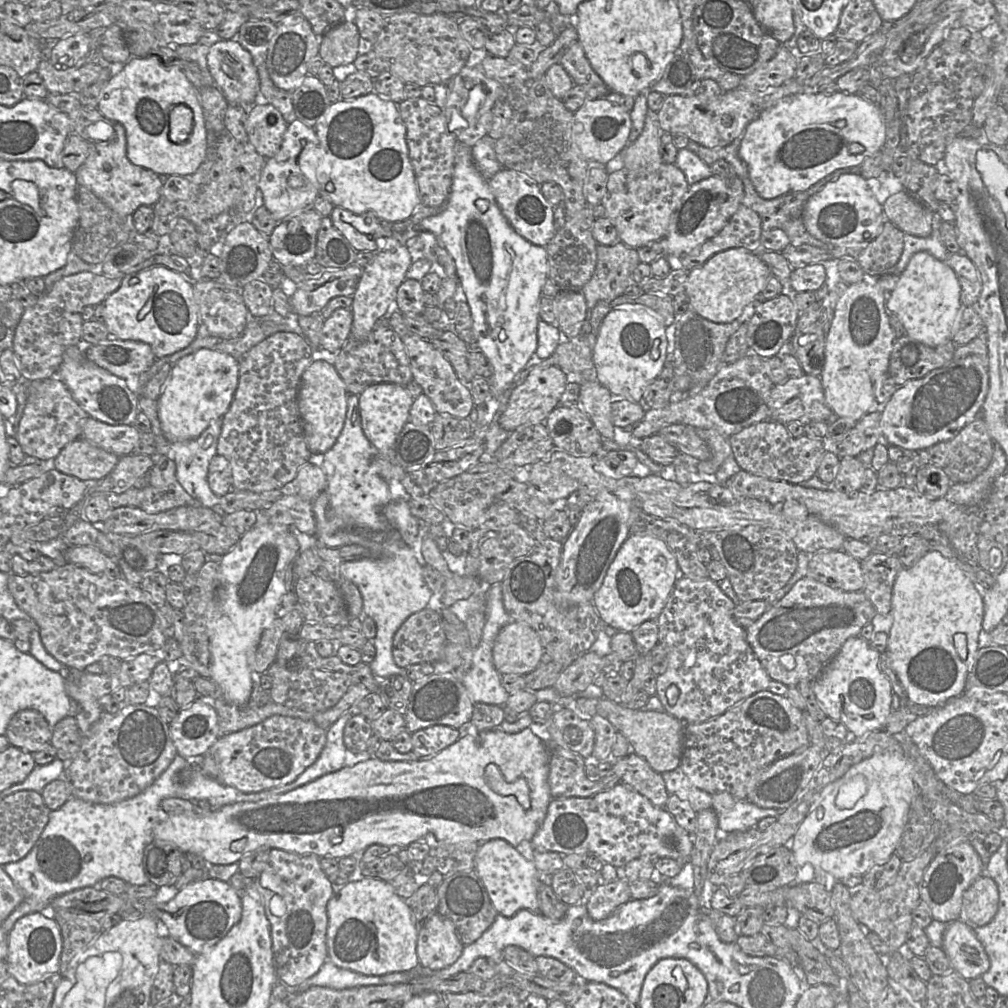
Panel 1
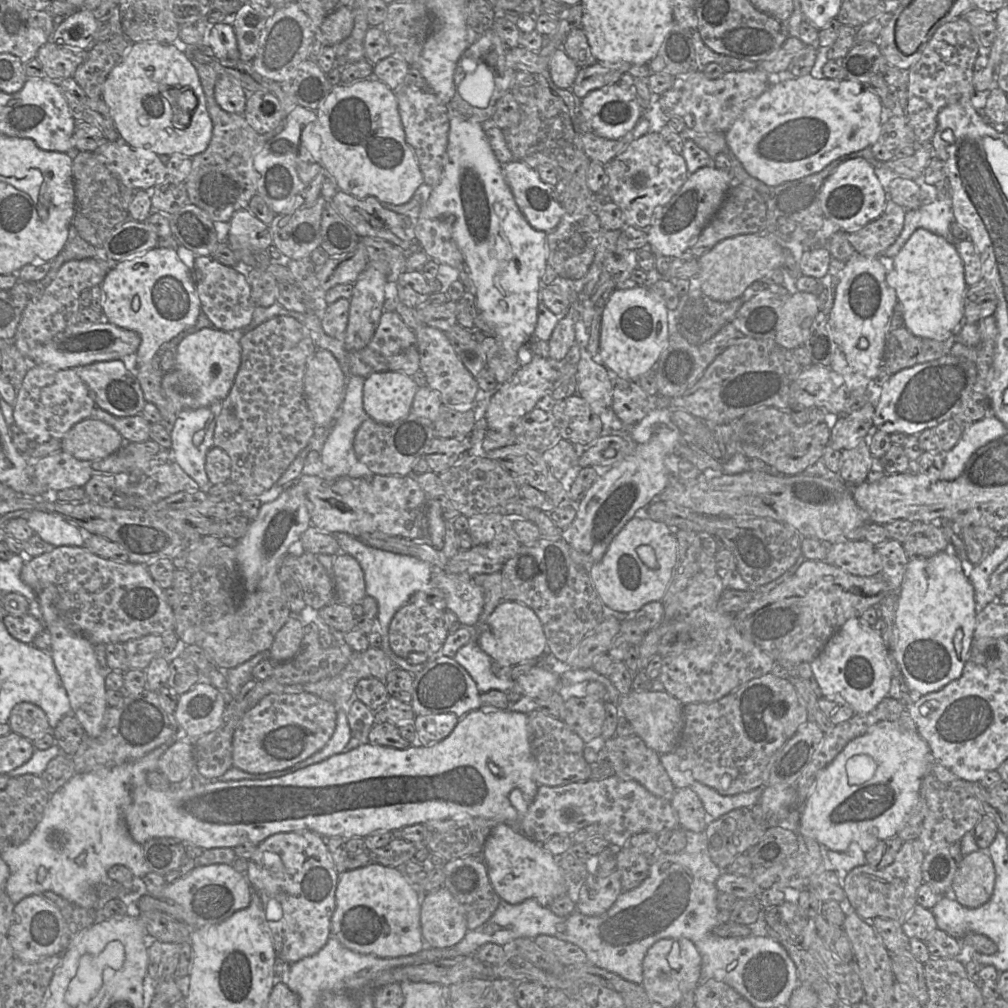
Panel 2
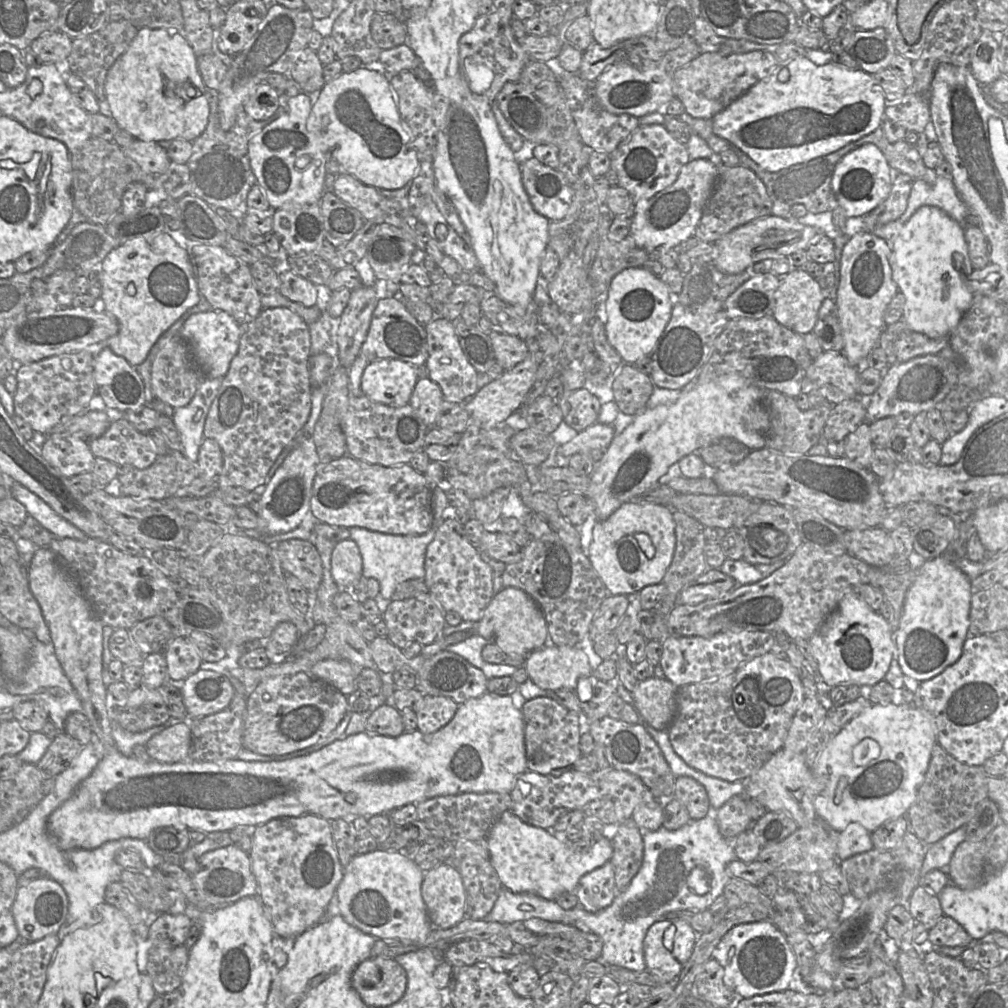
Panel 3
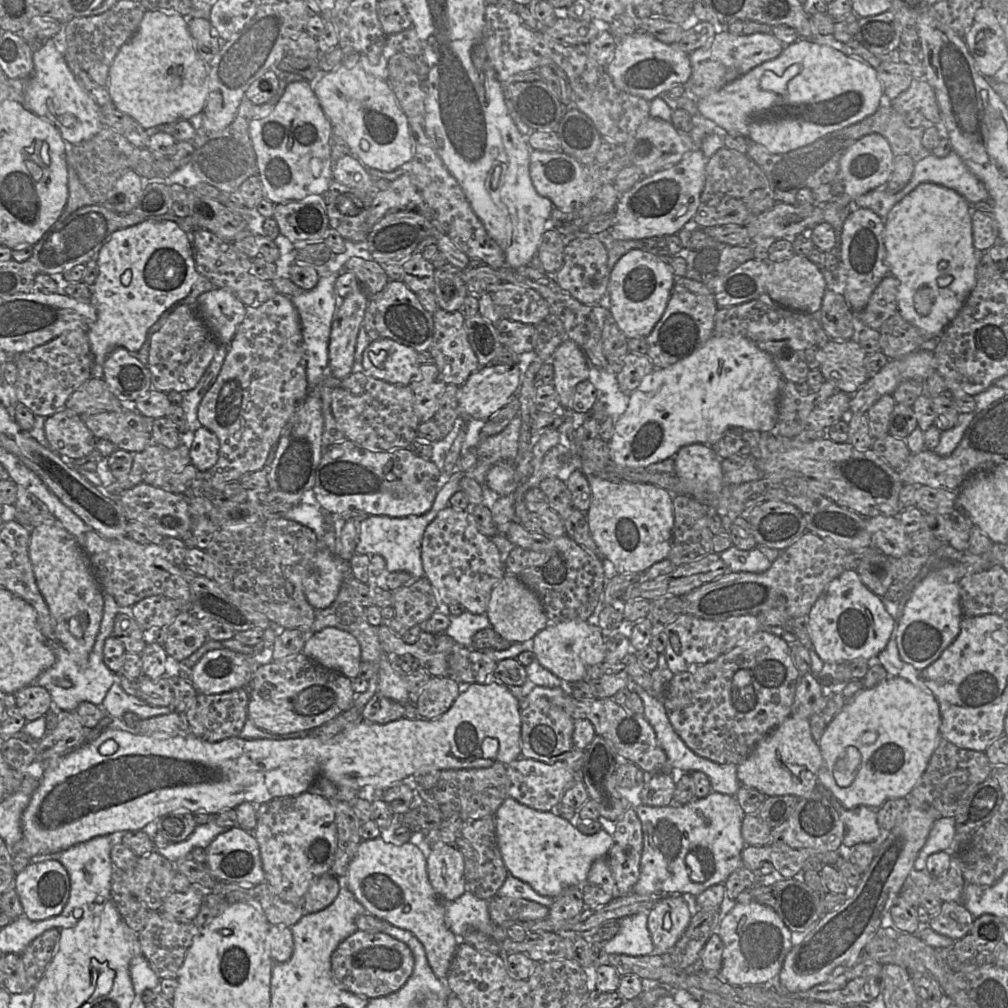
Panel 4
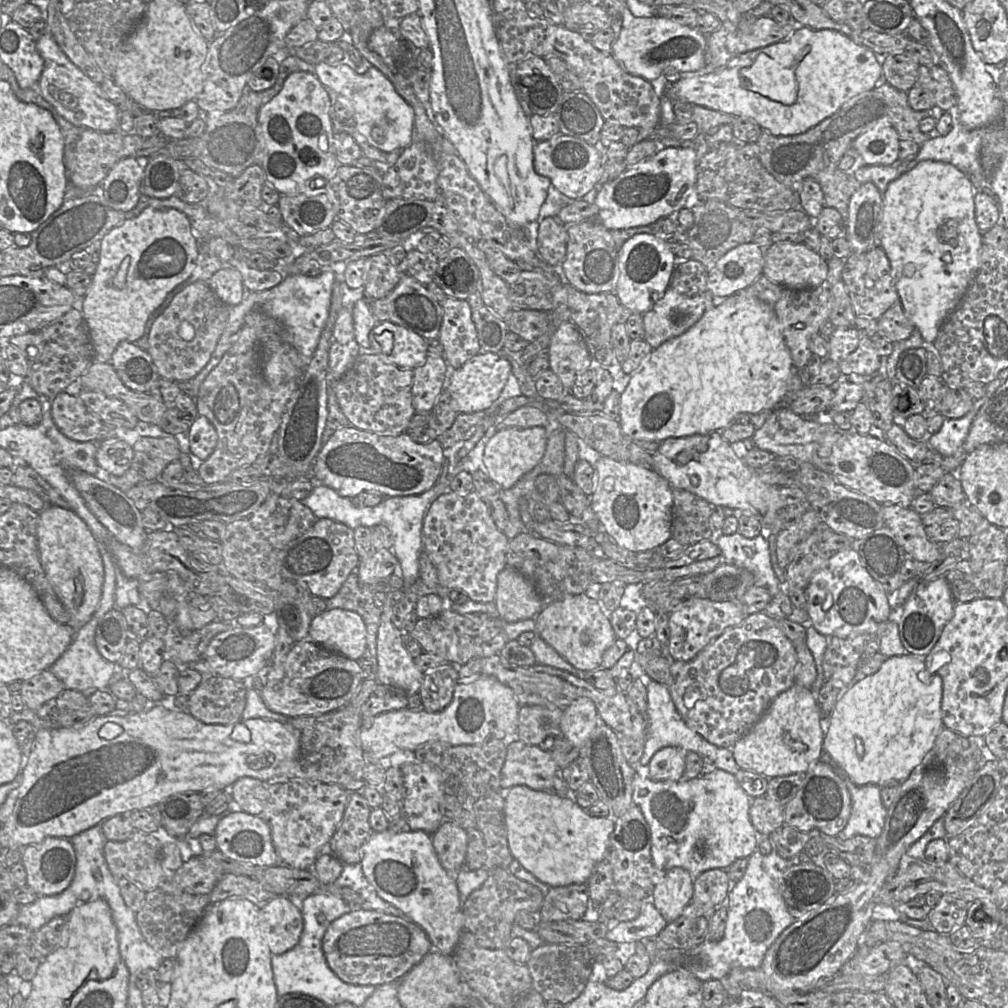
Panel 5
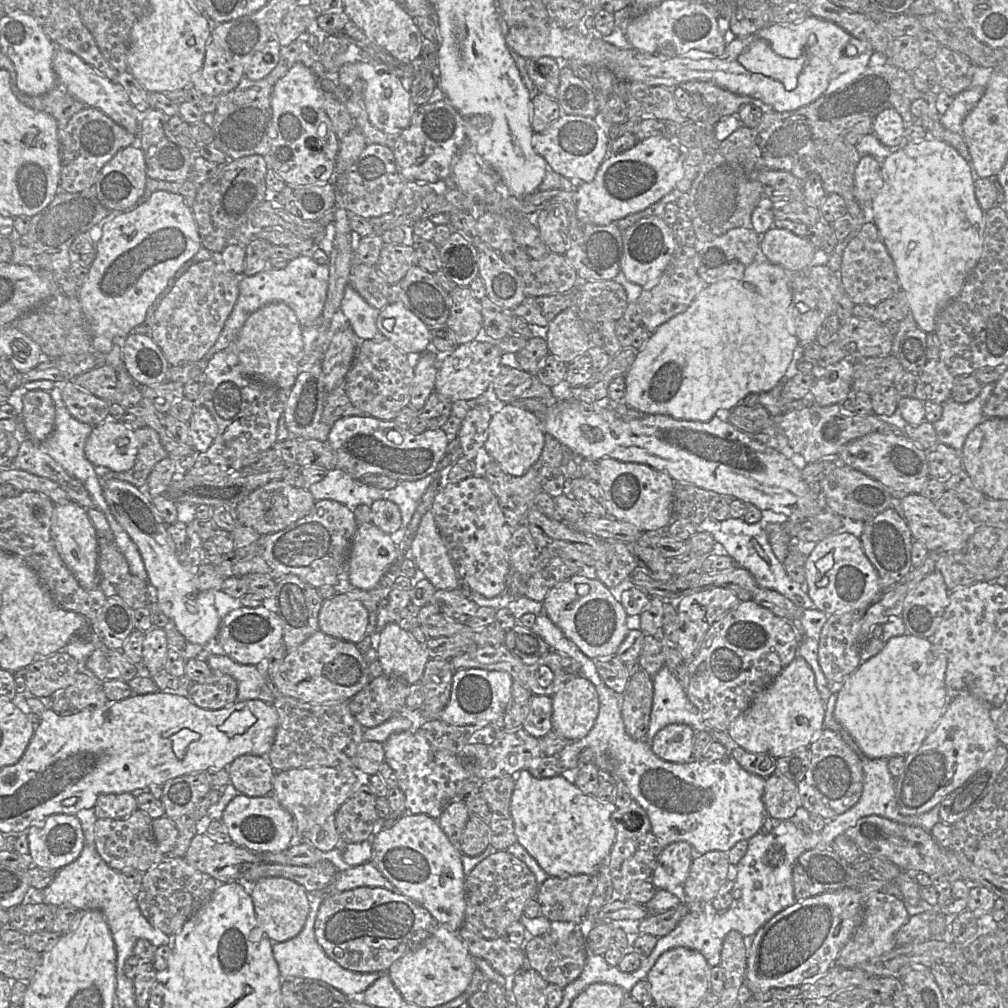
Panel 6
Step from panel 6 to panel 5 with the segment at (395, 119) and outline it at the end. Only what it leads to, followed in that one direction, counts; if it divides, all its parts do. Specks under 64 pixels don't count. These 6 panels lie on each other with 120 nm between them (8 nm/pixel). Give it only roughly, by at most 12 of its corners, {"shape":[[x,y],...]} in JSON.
{"shape":[[315,65],[350,102],[355,128],[391,152],[412,143],[413,109],[379,69]]}

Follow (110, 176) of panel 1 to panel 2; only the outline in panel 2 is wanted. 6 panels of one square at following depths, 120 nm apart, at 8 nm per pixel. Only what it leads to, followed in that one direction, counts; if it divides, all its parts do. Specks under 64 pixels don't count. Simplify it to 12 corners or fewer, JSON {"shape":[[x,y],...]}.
{"shape":[[107,141],[95,152],[134,191],[166,178],[159,155]]}

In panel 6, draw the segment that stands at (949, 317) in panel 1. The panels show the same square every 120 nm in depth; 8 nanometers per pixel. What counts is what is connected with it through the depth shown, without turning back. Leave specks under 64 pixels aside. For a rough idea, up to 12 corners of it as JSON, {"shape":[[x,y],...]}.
{"shape":[[938,139],[880,164],[873,221],[925,333],[983,252],[970,164]]}

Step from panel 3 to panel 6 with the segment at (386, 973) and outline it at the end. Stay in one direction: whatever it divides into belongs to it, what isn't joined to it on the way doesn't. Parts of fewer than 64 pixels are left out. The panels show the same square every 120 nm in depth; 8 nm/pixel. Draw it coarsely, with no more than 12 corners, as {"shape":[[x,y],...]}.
{"shape":[[327,893],[315,936],[343,968],[386,972],[438,922],[403,894]]}

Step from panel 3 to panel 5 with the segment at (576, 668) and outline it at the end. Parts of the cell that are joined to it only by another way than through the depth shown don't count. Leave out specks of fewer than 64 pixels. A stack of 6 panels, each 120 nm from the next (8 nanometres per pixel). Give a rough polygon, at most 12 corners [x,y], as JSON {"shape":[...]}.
{"shape":[[601,584],[545,604],[536,634],[572,666],[617,641]]}

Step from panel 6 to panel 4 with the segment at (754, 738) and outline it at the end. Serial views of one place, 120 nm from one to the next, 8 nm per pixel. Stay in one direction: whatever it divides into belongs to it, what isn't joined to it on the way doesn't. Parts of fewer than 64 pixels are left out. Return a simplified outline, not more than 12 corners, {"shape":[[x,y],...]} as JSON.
{"shape":[[790,715],[737,765],[741,785],[800,798],[820,746]]}

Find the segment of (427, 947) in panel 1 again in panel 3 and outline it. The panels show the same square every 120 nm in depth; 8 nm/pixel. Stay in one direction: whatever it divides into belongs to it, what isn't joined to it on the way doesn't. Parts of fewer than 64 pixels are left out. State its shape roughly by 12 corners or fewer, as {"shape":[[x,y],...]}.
{"shape":[[445,862],[424,874],[423,901],[434,928],[466,917],[458,870]]}

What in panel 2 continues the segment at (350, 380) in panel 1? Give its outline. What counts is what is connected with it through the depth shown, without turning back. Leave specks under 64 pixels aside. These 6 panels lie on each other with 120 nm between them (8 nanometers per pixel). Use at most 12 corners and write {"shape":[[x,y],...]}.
{"shape":[[384,311],[369,344],[348,352],[350,374],[420,370],[414,331]]}

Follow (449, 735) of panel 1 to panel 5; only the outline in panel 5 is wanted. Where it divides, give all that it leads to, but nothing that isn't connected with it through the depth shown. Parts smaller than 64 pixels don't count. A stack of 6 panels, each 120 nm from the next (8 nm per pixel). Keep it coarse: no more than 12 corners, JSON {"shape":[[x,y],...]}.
{"shape":[[450,664],[424,673],[420,696],[427,712],[445,709],[459,677]]}

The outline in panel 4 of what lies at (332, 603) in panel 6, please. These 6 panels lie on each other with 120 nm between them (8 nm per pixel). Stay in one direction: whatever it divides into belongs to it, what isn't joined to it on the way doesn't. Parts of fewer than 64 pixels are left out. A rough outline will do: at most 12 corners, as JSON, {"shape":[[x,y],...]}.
{"shape":[[335,627],[310,633],[302,651],[353,680],[360,645]]}

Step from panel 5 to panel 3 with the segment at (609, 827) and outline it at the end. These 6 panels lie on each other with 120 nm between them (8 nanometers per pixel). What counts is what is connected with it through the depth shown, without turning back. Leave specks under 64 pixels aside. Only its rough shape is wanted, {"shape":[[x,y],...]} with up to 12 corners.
{"shape":[[512,810],[487,845],[503,888],[555,900],[611,861]]}

